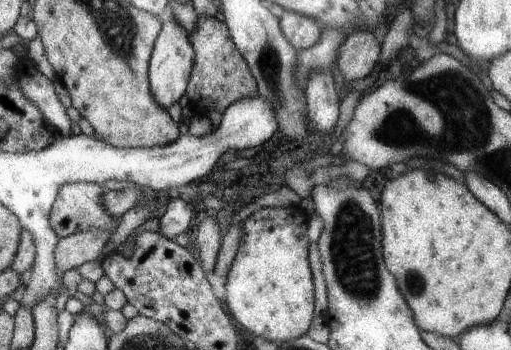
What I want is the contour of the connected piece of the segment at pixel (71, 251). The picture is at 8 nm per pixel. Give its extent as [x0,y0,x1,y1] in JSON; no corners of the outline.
[54,230,112,276]

